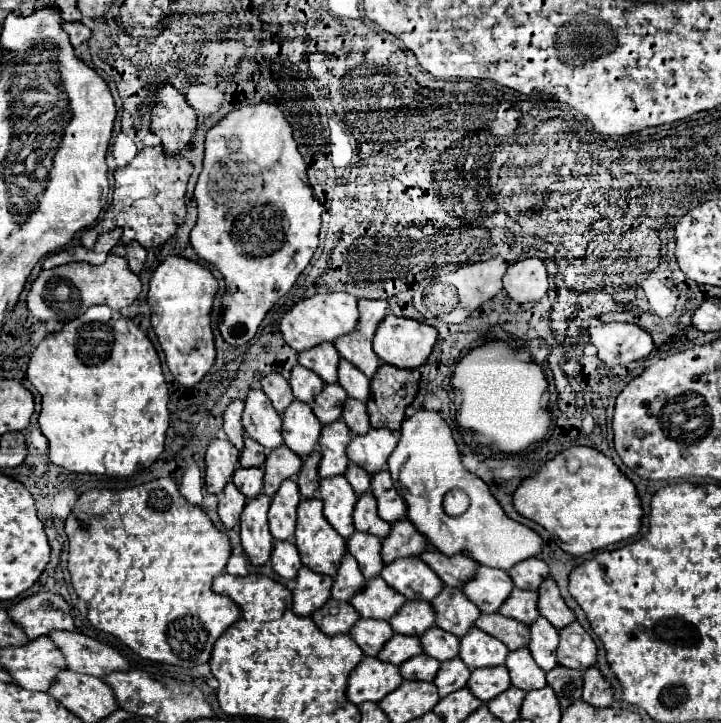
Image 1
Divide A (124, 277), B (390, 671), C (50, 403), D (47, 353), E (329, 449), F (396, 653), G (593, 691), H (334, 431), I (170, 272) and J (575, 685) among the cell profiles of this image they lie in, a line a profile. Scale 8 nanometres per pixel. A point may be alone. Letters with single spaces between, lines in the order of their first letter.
A
B
C D
E H
F
G
I
J

